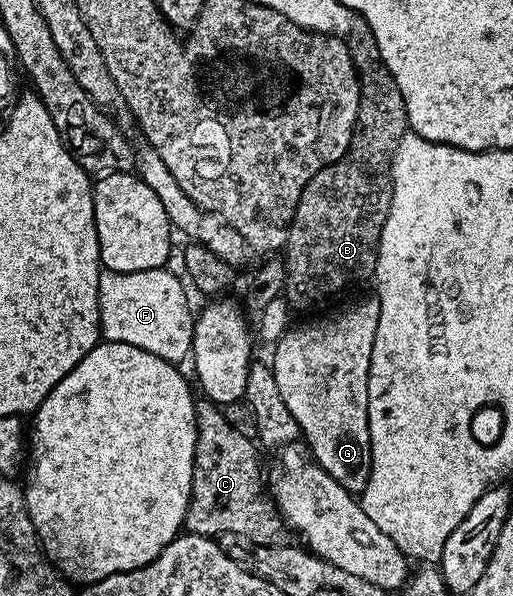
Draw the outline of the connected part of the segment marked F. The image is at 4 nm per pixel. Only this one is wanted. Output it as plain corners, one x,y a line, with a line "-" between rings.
161,268
159,270
147,270
146,272
114,272
113,270
104,270
100,275
100,283
98,284
98,296
100,297
100,332
107,341
125,342
126,344
134,344
134,348
142,348
146,352
154,352
154,356
162,356
162,360
173,364
183,363
183,358
194,350
194,310
188,307
188,294
184,291
185,283
175,278
171,274
171,269

